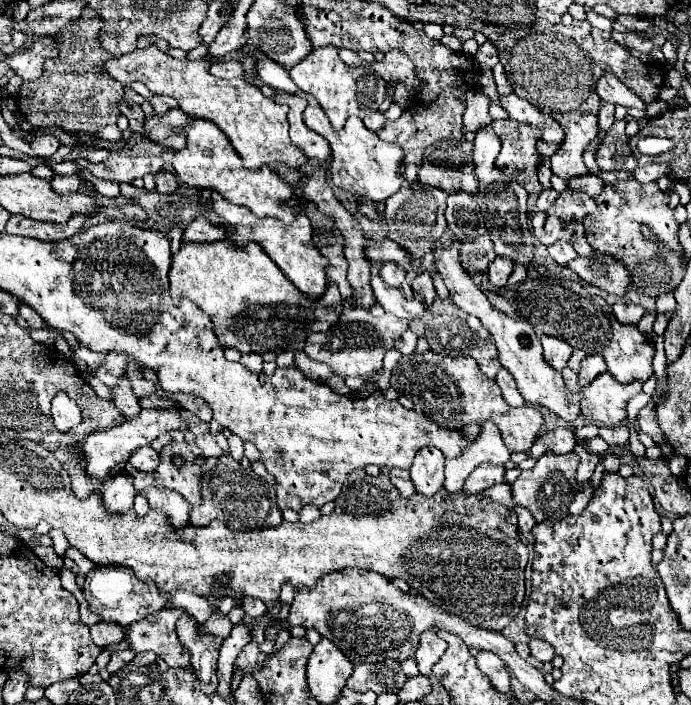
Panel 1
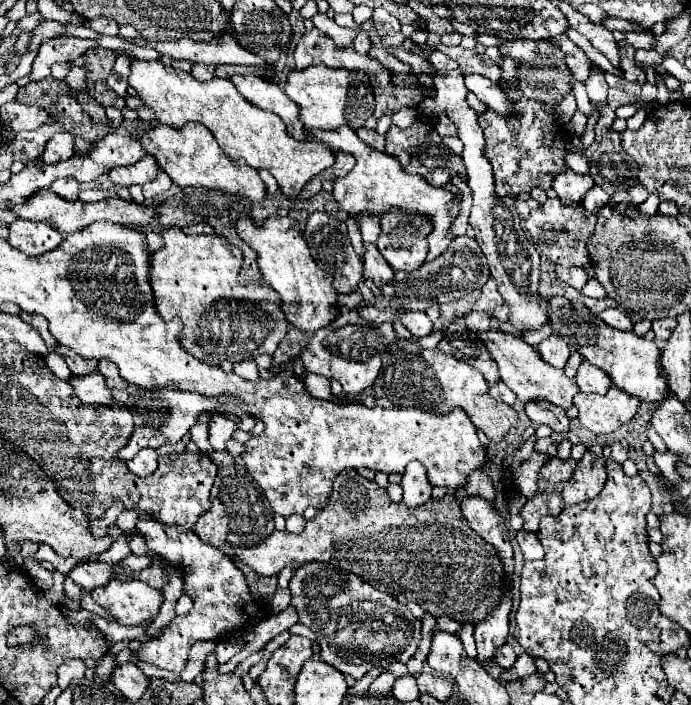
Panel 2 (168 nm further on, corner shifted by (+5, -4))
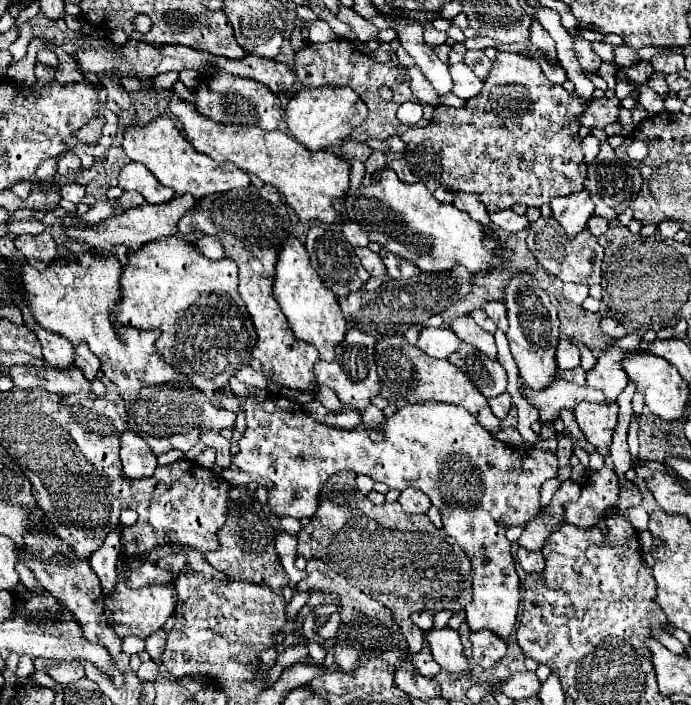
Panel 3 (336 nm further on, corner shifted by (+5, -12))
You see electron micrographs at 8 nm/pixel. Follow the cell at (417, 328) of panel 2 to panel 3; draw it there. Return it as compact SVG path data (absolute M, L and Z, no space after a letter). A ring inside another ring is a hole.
M423 328L417 340L417 348L421 348L425 354L433 358L447 358L459 348L459 338L451 334L447 328Z

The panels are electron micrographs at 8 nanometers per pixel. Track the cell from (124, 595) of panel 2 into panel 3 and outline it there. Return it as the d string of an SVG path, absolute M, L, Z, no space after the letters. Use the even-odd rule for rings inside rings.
M121 582L115 586L115 594L111 594L111 598L105 598L105 616L109 620L111 630L119 638L125 638L129 634L147 638L151 632L159 630L165 624L165 620L173 614L175 604L177 604L177 592L169 586L145 586L133 590Z

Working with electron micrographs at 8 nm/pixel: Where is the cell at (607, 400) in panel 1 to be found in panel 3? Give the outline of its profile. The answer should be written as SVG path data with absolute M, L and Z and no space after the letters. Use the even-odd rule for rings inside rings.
M581 402L573 412L589 444L593 444L595 448L611 446L611 436L615 432L619 416L619 406L615 406L615 402L613 404Z

